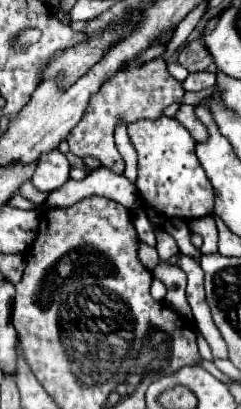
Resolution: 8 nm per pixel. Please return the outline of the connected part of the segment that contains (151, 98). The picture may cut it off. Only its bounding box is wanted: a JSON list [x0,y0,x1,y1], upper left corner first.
[66,59,184,175]

